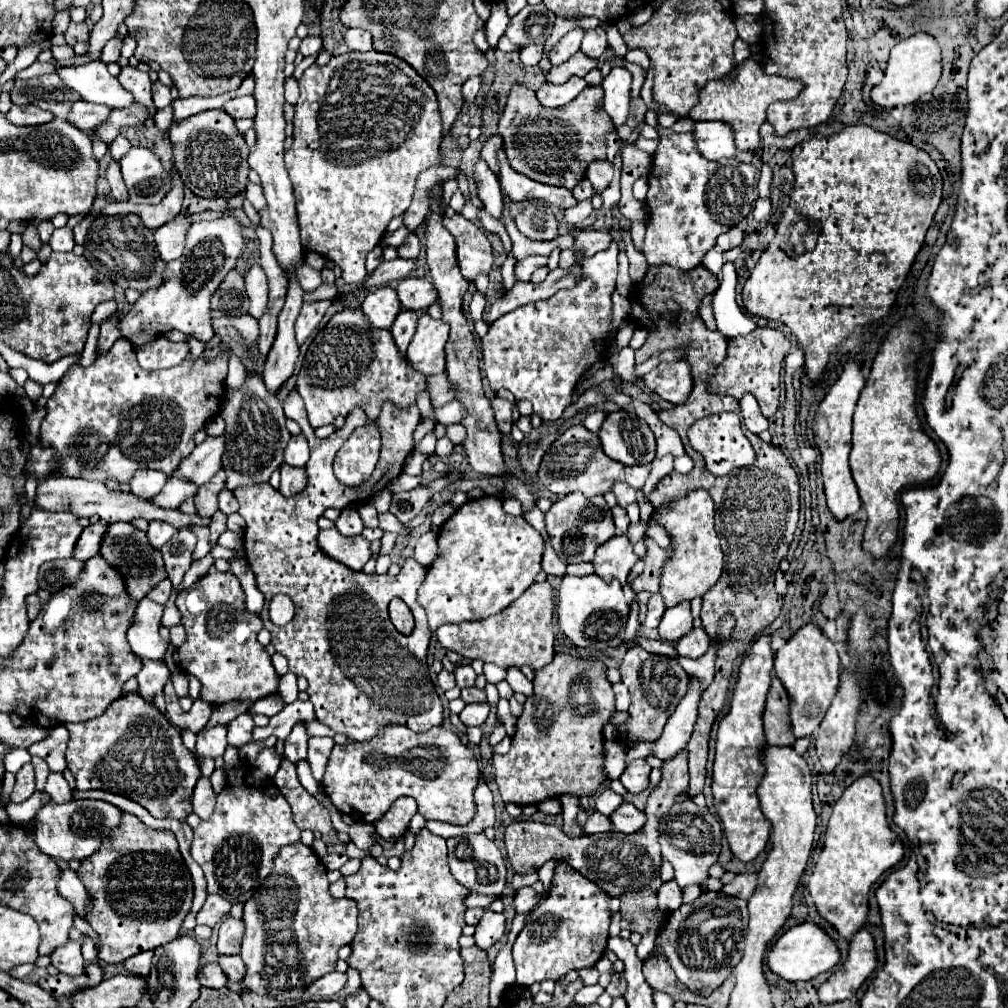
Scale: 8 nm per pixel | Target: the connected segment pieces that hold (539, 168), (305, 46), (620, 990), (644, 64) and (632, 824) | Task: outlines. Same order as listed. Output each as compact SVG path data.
M514 86L498 124L510 166L536 182L572 190L594 158L606 158L604 138L614 124L604 110L596 110L598 102L602 102L602 86L584 88L578 98L562 108L542 108L534 92Z
M314 36L302 38L300 52L302 52L304 56L316 56L316 54L320 52L320 48L322 48L322 38L320 38L320 36L318 36L318 38L314 38Z
M614 974L610 986L606 988L606 992L608 992L612 998L622 996L622 994L626 992L626 980L624 980L624 976L622 976L622 974Z
M630 50L630 52L628 52L628 56L626 56L626 60L641 66L646 72L650 67L650 59L646 56L646 52L644 52L644 50Z
M624 802L624 804L610 816L610 822L612 822L614 830L624 832L624 834L632 834L632 832L636 832L638 828L642 828L642 824L646 822L646 814L640 812L634 804Z

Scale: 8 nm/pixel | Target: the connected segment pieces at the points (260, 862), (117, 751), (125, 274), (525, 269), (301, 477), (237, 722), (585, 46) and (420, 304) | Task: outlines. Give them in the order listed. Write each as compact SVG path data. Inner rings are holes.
M244 762L234 766L226 778L224 790L216 796L214 814L194 830L192 858L204 870L210 894L238 904L250 900L258 884L272 872L278 848L300 840L300 828L292 820L290 804L272 780L256 780Z
M138 692L122 694L104 710L102 716L82 724L66 724L66 728L70 732L66 762L68 770L76 778L78 790L98 788L126 796L144 806L154 818L186 820L186 816L192 812L192 790L200 778L200 766L194 754L182 744L180 730Z
M126 214L124 218L96 218L86 234L84 258L92 264L92 268L102 272L116 286L124 290L134 288L138 292L146 292L148 288L158 288L158 284L162 284L162 272L166 266L162 260L158 260L152 238L152 230L146 228L136 214Z
M528 256L520 262L516 262L514 266L514 276L516 276L516 282L530 282L530 276L536 268L540 266L546 266L546 256Z
M282 464L280 466L280 476L282 476L280 492L284 496L294 496L294 494L298 494L298 492L302 492L306 488L308 476L306 476L304 468L294 468L294 466Z
M250 714L238 716L228 724L228 742L236 748L242 748L252 742L252 730L254 730L254 720Z
M602 28L586 30L580 50L590 58L600 58L604 54L604 50L606 50L606 34L604 34L604 30Z
M406 278L398 284L396 292L402 302L402 308L414 310L414 312L426 310L430 304L438 300L436 288L424 278Z

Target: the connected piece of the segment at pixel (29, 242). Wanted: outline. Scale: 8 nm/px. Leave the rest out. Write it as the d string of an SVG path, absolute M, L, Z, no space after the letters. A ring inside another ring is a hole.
M28 222L24 234L22 234L22 240L24 240L24 246L30 246L32 250L40 250L42 242L40 242L40 236L38 236L38 230L36 230L36 224L34 222Z

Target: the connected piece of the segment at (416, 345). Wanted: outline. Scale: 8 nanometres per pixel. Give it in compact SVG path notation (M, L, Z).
M422 314L418 320L416 334L408 346L408 362L414 370L430 376L442 374L446 358L442 356L444 344L448 340L448 326L442 320L432 320L428 314Z

